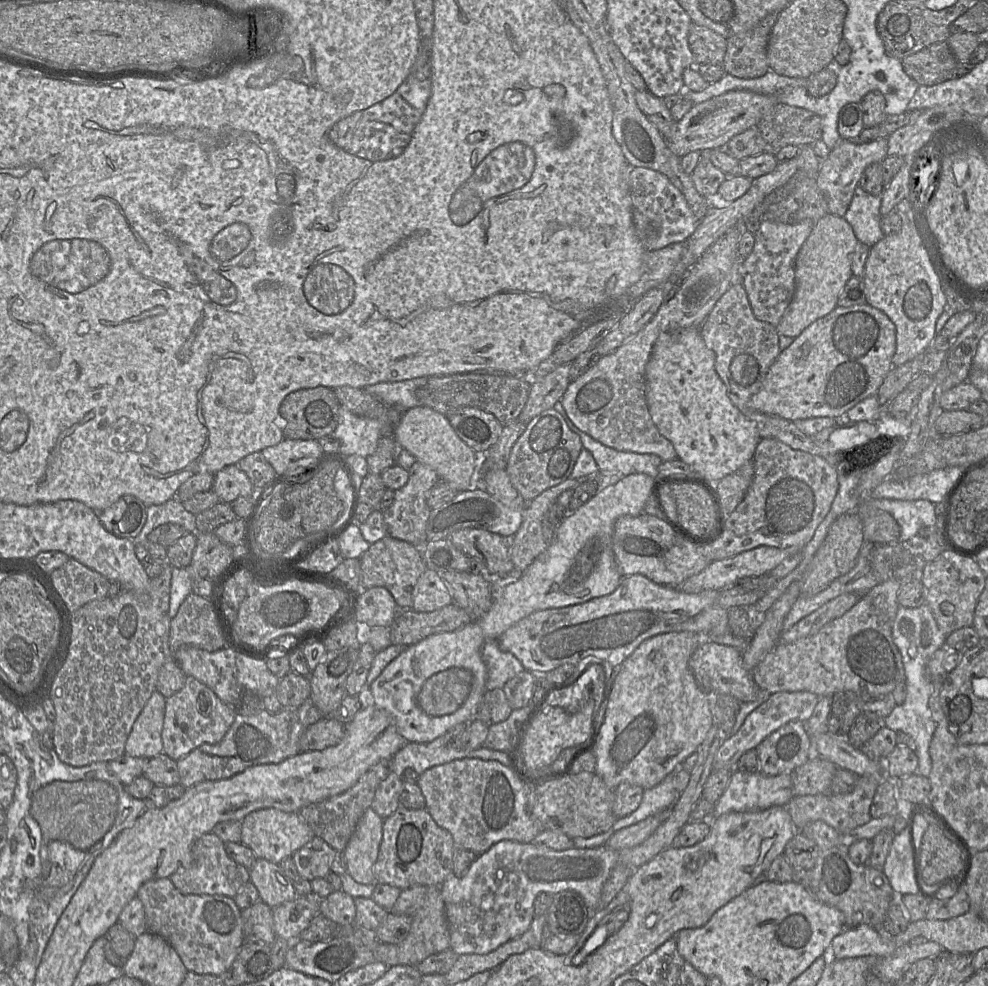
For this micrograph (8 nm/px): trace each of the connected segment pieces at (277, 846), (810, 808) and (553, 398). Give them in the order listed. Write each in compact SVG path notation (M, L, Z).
M262 808L250 812L241 821L241 842L248 846L256 858L279 864L292 856L300 847L315 837L314 832L299 813L290 813L275 808Z
M883 775L860 776L855 789L847 794L832 794L829 792L827 794L794 797L786 809L794 824L795 833L801 832L807 824L815 821L823 821L841 834L866 824L872 819L871 804L877 787L883 778Z
M572 363L563 364L531 385L528 401L518 417L520 422L527 425L537 415L553 408L555 403L562 399L571 383L571 365Z

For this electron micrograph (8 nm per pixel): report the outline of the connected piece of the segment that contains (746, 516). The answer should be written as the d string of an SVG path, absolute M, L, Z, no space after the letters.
M766 438L757 445L755 474L742 502L726 518L722 535L713 543L698 546L708 561L724 560L761 546L803 549L830 511L838 492L838 472L820 456L795 450Z

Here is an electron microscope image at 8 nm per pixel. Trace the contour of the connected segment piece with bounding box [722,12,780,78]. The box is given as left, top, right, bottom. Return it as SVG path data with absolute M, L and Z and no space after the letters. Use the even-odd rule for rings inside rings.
M772 12L752 29L728 37L723 60L726 73L738 78L757 78L769 69L767 45L780 12Z

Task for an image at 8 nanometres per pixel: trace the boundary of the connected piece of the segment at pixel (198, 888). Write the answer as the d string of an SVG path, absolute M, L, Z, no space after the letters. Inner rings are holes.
M212 831L201 835L191 846L191 864L180 866L170 879L175 887L186 895L224 895L234 898L244 884L250 882L249 871L232 860L224 842Z

